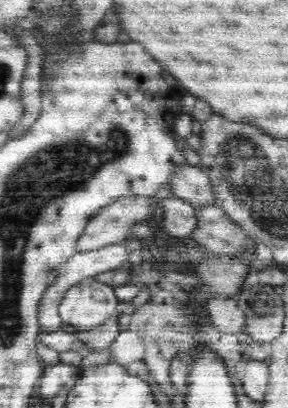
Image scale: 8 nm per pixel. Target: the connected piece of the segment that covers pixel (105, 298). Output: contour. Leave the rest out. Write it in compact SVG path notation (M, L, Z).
M92 276L80 280L78 284L72 285L64 292L58 311L64 324L76 326L77 330L91 330L93 327L98 327L105 323L111 316L114 316L119 302L111 286L98 282Z

